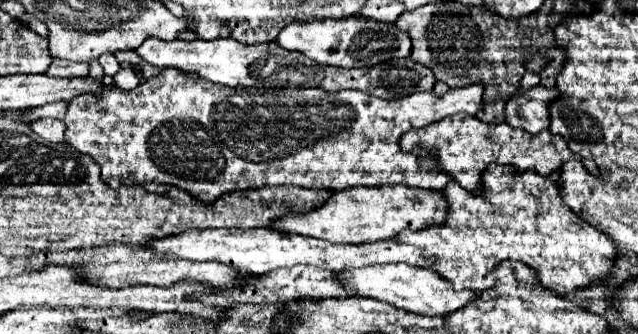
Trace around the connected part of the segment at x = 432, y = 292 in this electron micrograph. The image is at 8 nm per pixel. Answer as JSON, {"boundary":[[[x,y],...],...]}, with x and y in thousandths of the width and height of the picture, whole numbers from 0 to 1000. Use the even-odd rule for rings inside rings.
{"boundary":[[[627,787],[580,793],[577,805],[552,805],[552,811],[539,811],[536,829],[539,829],[539,853],[545,853],[545,865],[558,865],[561,883],[596,895],[611,913],[621,913],[624,925],[655,937],[655,943],[696,949],[708,931],[730,919],[734,901],[743,901],[752,883],[749,871],[737,871],[737,865],[715,871],[708,847],[699,841],[680,805],[658,805],[658,799],[643,799],[643,793],[627,793]]]}

